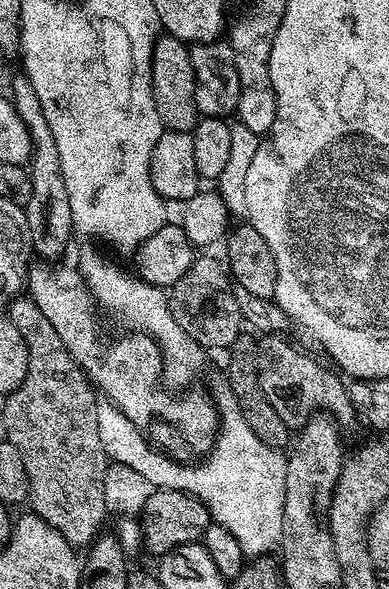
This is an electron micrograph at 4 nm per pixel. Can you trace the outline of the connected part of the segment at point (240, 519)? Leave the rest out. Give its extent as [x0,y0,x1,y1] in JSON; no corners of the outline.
[191,397,287,558]

